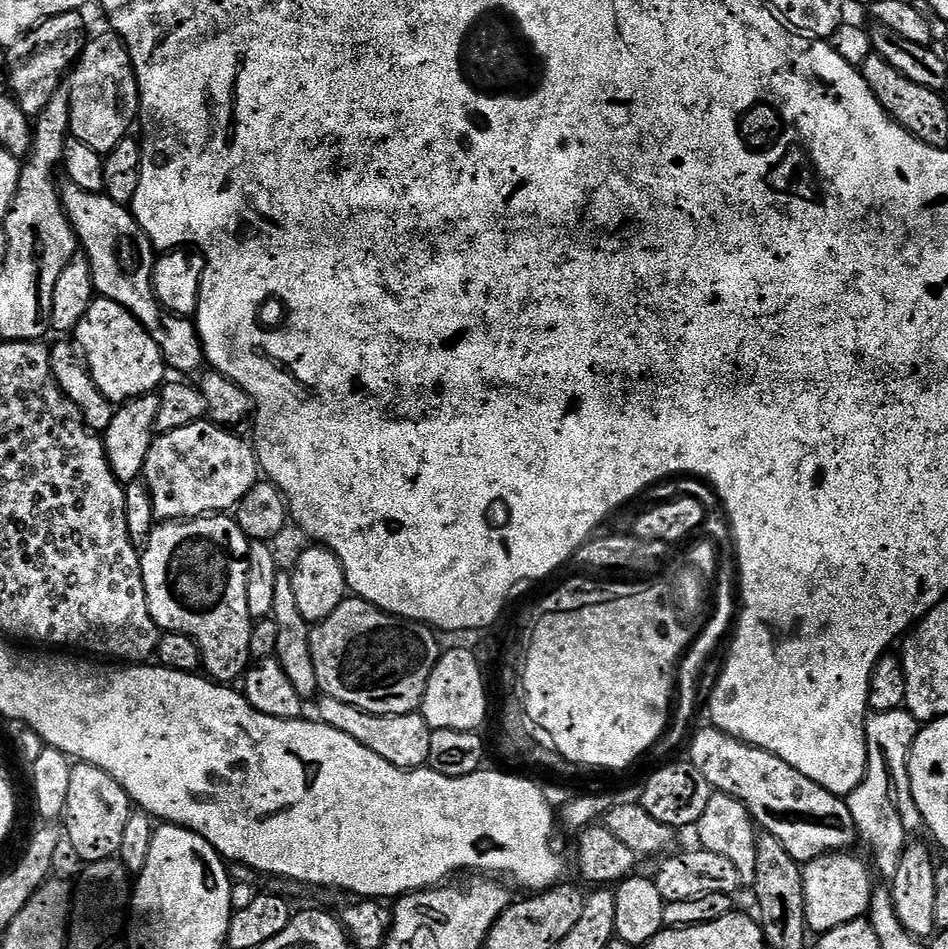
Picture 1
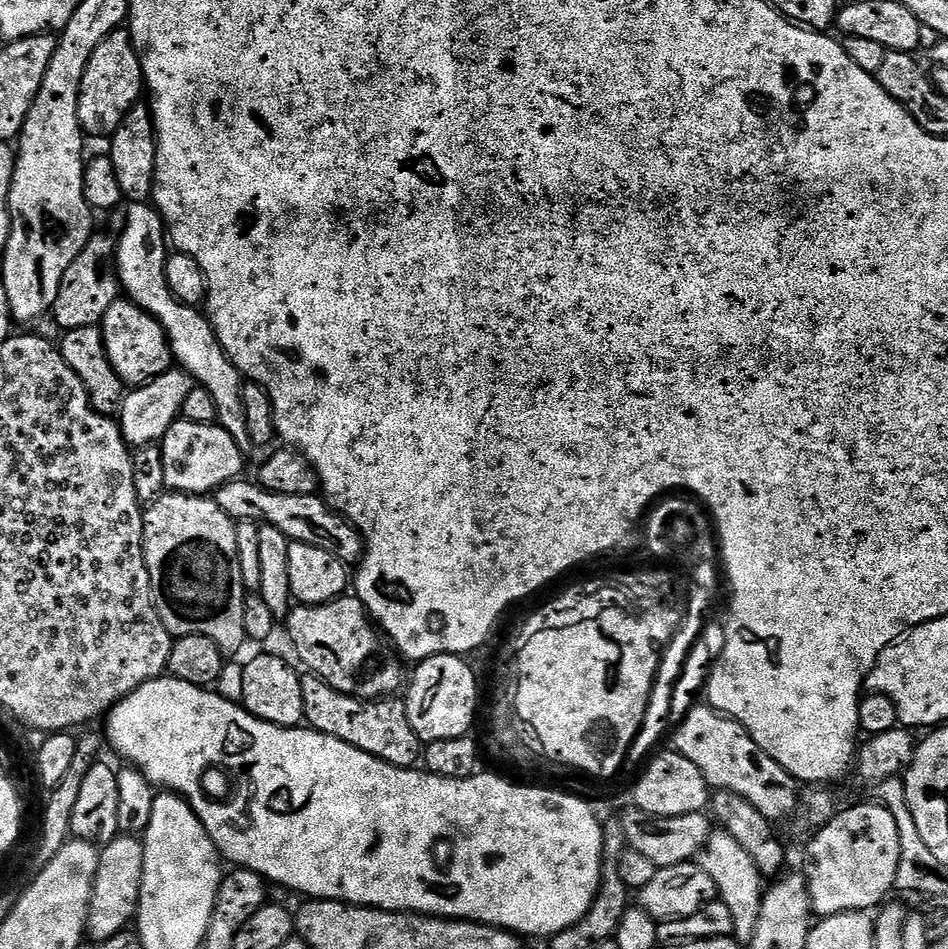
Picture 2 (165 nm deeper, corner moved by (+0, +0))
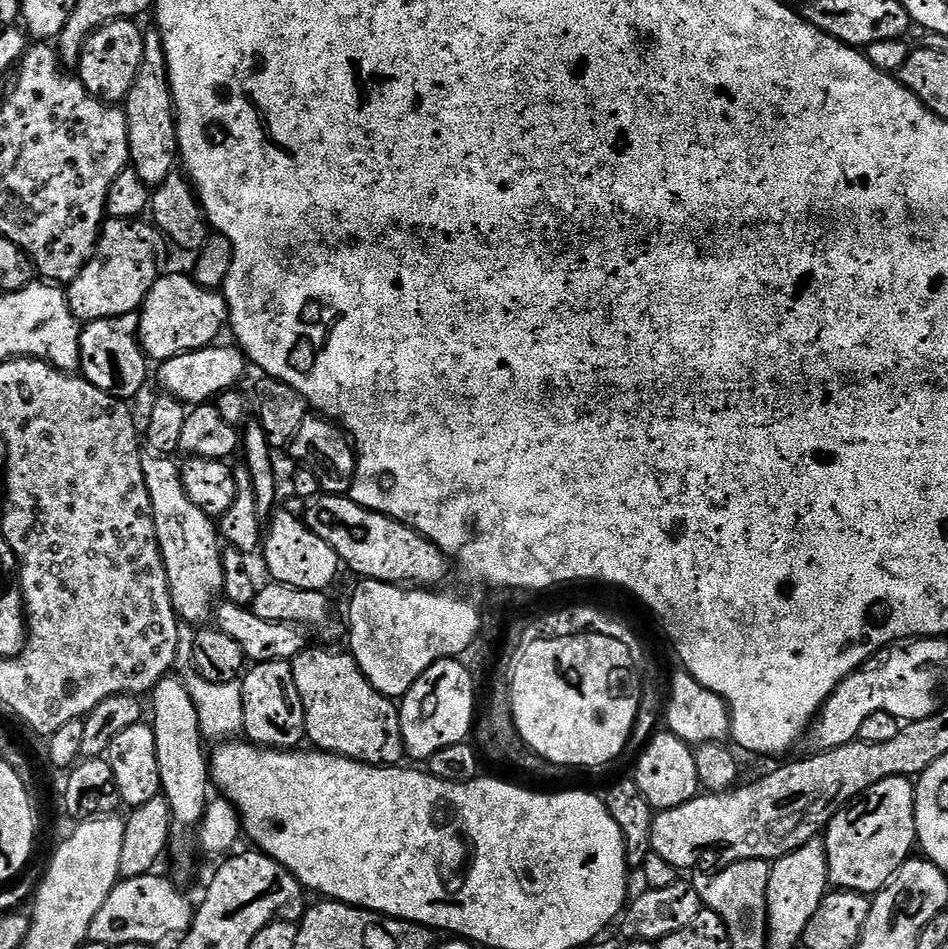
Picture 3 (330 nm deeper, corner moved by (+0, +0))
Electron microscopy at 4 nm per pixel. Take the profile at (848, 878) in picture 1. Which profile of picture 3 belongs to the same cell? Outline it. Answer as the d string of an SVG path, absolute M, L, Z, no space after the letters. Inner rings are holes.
M895 776L878 782L828 823L822 843L828 859L828 879L833 889L865 894L881 892L896 877L896 871L913 855L912 847L915 849L918 844L915 783L907 776Z

